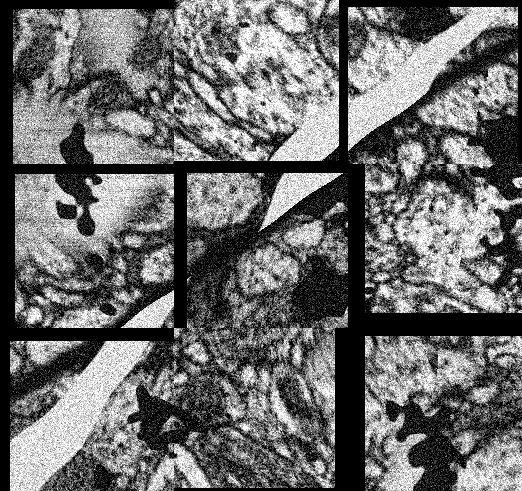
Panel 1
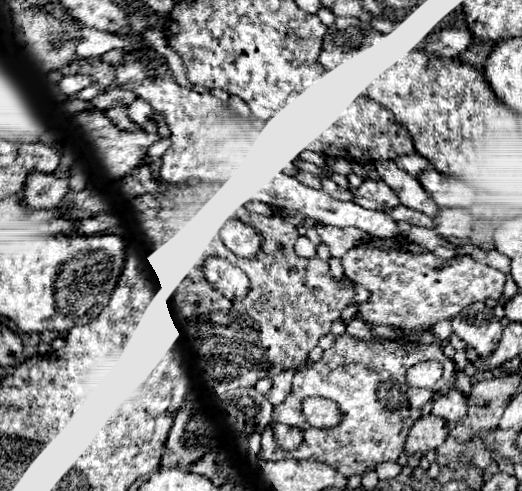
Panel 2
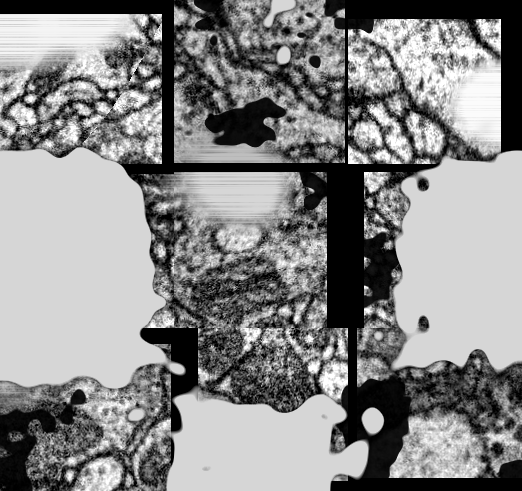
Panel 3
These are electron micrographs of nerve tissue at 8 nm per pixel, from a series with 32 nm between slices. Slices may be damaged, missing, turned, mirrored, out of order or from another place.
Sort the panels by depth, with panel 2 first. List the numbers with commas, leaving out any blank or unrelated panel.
2, 3, 1

